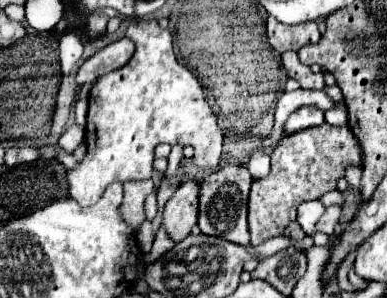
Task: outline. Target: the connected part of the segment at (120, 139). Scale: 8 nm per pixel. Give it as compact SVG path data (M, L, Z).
M141 19L135 21L127 27L125 37L129 37L135 43L135 55L131 61L103 77L97 79L89 93L89 113L87 113L87 155L77 167L77 171L67 173L67 185L69 185L69 195L77 203L89 207L101 199L105 193L105 187L109 183L125 183L133 179L149 179L151 177L151 165L153 165L153 149L159 143L169 143L169 145L191 145L195 149L193 163L199 169L215 171L221 159L221 147L223 147L223 133L217 127L217 115L205 101L201 83L197 77L179 61L175 59L173 53L173 39L167 29L161 29L155 19Z

